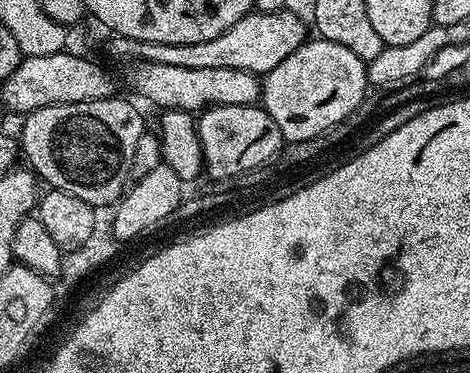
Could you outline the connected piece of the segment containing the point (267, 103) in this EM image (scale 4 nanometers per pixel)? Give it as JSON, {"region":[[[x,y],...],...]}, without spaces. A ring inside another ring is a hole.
{"region":[[[321,38],[307,39],[280,66],[261,77],[261,107],[280,126],[287,141],[310,139],[328,130],[344,118],[348,118],[368,93],[366,78],[367,61],[356,58],[352,50],[340,46],[340,42],[328,42]]]}

